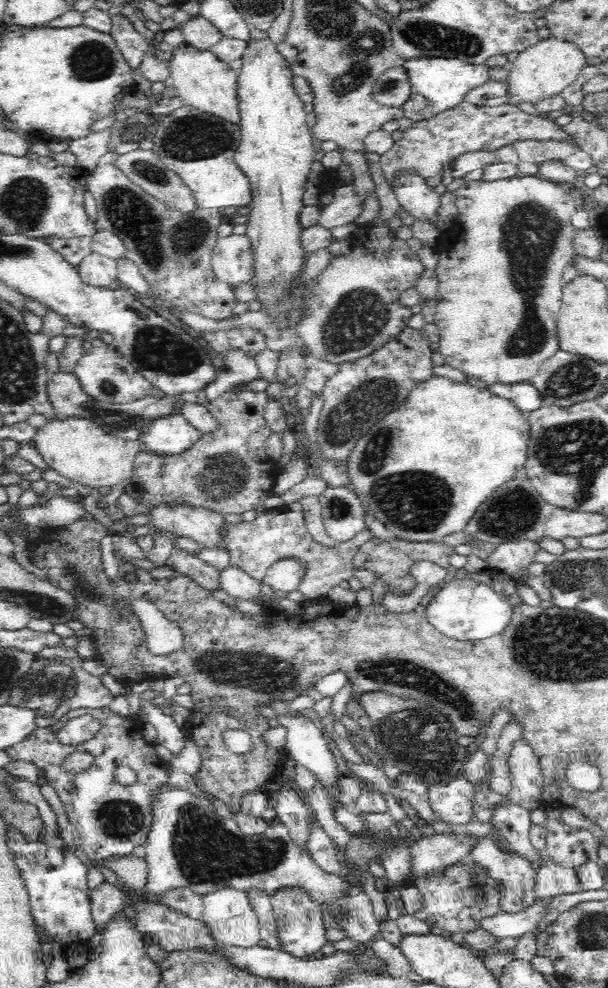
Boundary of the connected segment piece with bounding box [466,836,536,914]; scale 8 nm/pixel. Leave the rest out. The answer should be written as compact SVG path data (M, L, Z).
M490 836L478 838L477 843L469 848L466 858L471 859L472 864L480 866L487 878L497 882L500 912L518 914L524 908L536 904L536 897L533 893L536 870L525 858L512 851L503 851L496 847Z

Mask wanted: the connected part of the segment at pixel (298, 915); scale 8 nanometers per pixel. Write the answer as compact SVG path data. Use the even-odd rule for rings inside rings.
M294 886L272 893L271 905L277 922L277 938L281 951L300 959L319 956L322 946L327 942L320 904L312 902L310 895Z

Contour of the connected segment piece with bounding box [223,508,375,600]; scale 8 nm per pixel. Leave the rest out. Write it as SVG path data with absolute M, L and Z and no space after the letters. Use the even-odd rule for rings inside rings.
M276 508L269 510L269 512L266 511L265 513L258 514L252 522L241 522L240 524L227 522L227 532L229 534L224 538L225 544L223 546L226 546L230 552L231 566L234 567L234 569L245 572L248 576L261 581L274 564L283 561L296 561L296 563L300 563L300 565L304 567L304 573L299 582L299 591L306 599L310 600L319 599L325 595L327 596L328 592L330 592L334 586L338 586L342 580L350 580L354 570L352 567L354 558L363 548L364 544L367 544L367 542L375 538L370 530L365 529L363 532L360 532L359 536L348 540L348 542L341 541L341 543L336 544L336 546L325 546L310 535L304 513L292 512L290 509L286 510L286 512L276 512Z

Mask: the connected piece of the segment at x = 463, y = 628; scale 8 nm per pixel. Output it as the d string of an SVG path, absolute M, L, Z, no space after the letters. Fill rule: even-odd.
M454 578L444 582L428 599L428 621L455 640L478 641L501 634L512 619L512 604L501 591L473 579Z

